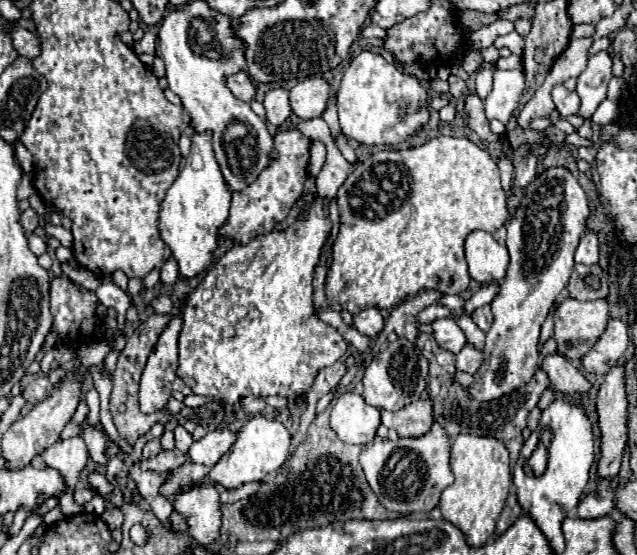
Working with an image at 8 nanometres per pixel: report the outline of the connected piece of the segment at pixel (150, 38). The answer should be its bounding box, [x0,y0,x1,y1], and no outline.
[134,31,156,55]

